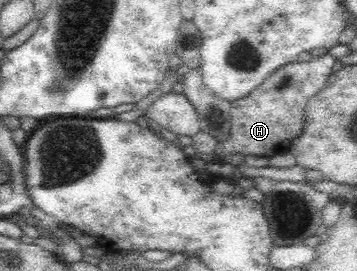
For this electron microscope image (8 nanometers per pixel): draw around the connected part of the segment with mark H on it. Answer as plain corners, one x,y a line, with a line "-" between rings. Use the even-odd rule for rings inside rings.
329,53
312,56
306,62
291,61
274,71
258,88
249,95
231,102
230,134
226,140
216,145
214,154
223,159
228,154
255,155
258,157
272,157
276,154
286,153
294,138
302,134
304,128
304,115
307,102
325,87
329,76
339,65
338,60

